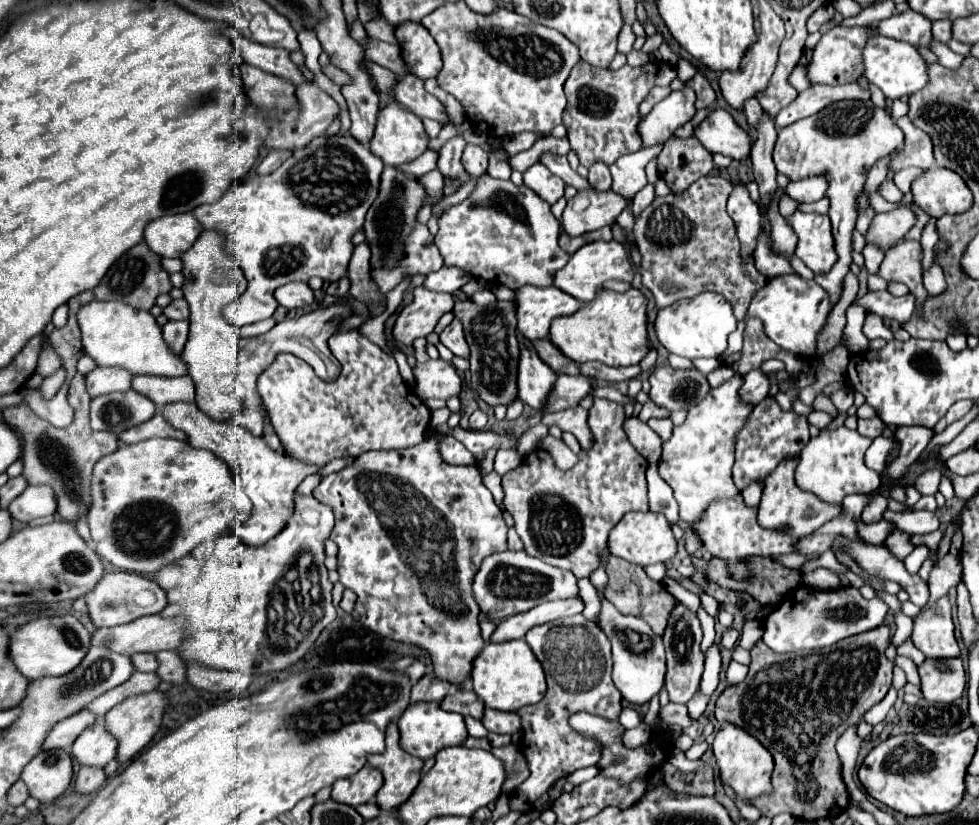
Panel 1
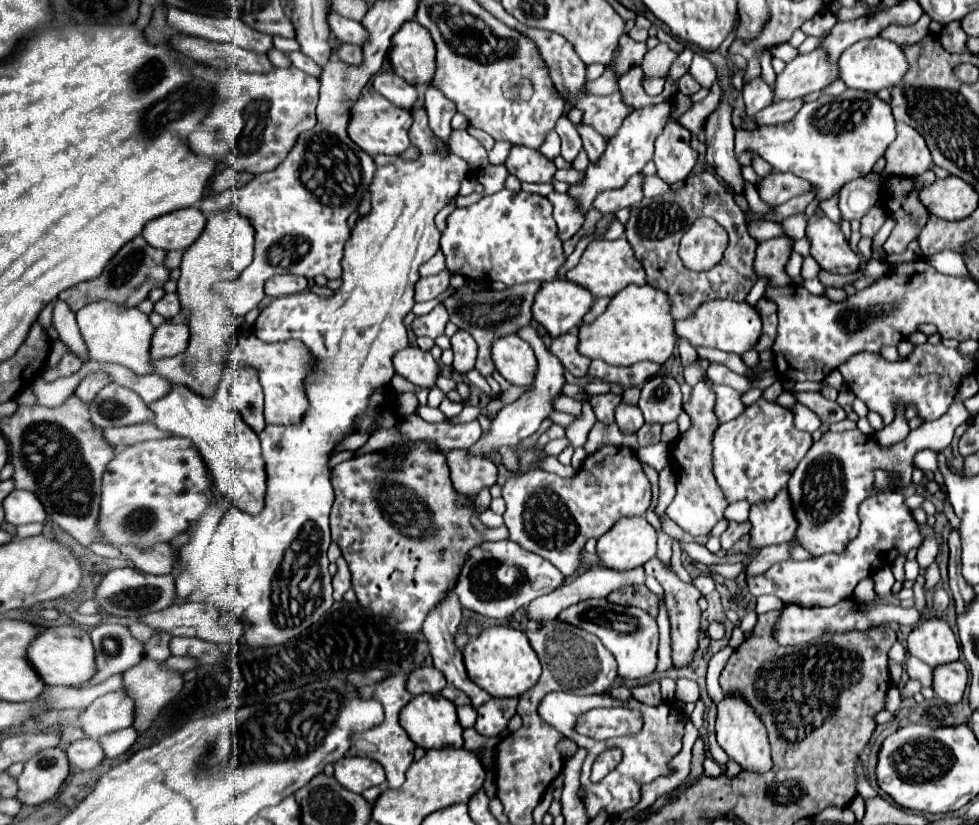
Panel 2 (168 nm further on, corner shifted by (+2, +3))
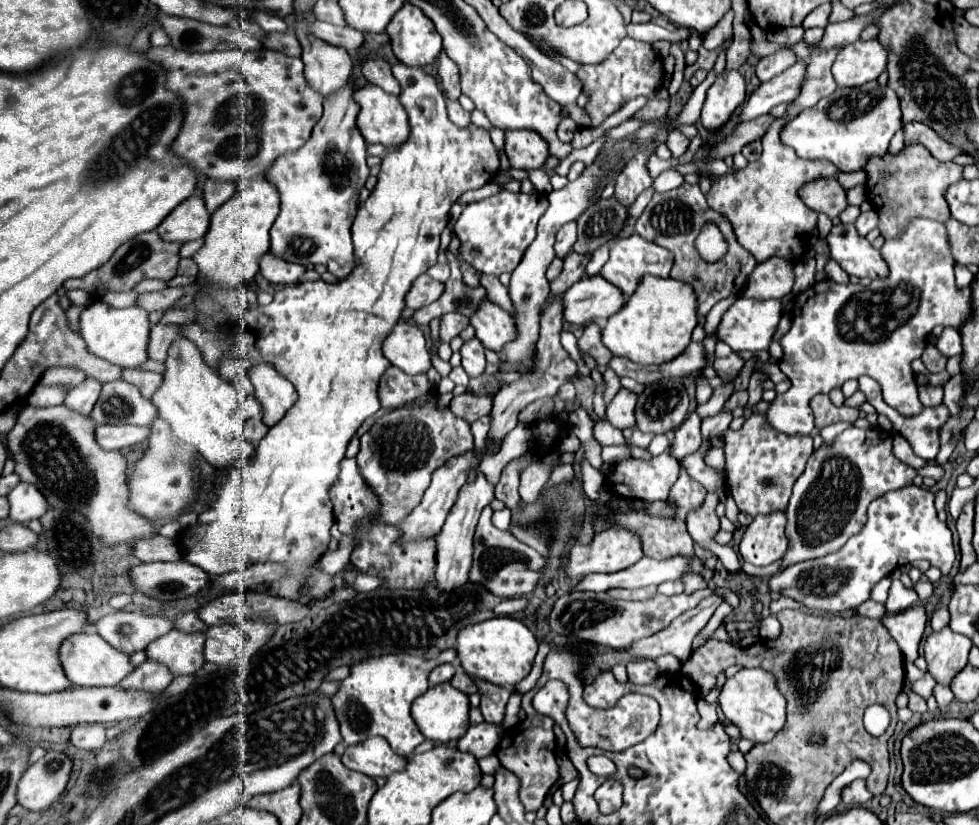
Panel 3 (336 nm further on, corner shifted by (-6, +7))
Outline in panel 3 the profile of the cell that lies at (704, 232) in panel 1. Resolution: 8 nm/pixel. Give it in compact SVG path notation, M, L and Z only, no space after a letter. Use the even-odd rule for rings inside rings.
M684 183L678 189L672 189L668 193L654 193L652 201L646 205L644 213L636 221L636 233L640 237L668 249L674 255L674 267L670 271L670 277L680 279L680 281L692 285L692 289L696 289L698 317L706 317L708 311L718 301L722 301L730 295L740 295L740 289L744 289L752 269L756 267L756 259L752 257L752 253L748 253L748 249L744 249L736 241L736 233L734 233L732 223L728 221L728 217L724 217L722 213L716 213L708 207L706 195L700 191L698 185ZM708 221L714 221L716 225L720 225L720 229L726 235L726 241L730 245L726 257L722 257L716 263L702 261L700 255L694 249L694 239L700 233L700 227Z

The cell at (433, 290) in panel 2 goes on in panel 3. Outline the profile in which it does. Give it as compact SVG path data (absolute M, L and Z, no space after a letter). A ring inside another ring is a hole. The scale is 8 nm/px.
M420 275L414 281L414 285L412 285L412 289L410 289L408 297L406 297L406 307L420 309L422 305L434 303L442 293L444 293L444 283L442 281L436 281L432 277L428 277L428 275Z

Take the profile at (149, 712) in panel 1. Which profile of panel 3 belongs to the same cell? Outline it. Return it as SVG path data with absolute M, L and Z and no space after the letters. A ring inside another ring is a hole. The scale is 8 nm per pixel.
M172 629L170 633L152 641L146 647L146 657L150 661L160 661L170 669L174 677L194 675L204 665L204 633L182 633Z

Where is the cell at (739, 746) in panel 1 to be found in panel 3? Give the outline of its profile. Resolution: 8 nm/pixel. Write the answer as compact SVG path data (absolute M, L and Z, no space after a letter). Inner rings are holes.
M740 669L734 677L726 679L718 703L724 717L740 729L740 737L754 745L768 743L786 721L786 701L776 689L776 679L764 669Z

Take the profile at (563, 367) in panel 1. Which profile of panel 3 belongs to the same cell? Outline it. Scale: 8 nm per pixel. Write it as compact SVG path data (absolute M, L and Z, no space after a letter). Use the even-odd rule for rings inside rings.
M592 323L592 325L588 325L584 329L582 337L578 339L578 349L584 351L584 353L588 353L600 367L608 365L608 361L612 357L612 353L600 341L600 327L596 323Z

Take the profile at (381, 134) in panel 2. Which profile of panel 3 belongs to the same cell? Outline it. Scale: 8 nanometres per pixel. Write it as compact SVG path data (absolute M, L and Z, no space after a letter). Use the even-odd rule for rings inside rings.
M366 85L354 93L354 99L360 103L360 113L356 119L356 125L366 139L366 143L380 143L384 147L400 147L402 141L408 141L408 115L404 113L404 107L400 105L400 99L396 95L388 95L384 89L376 85Z

